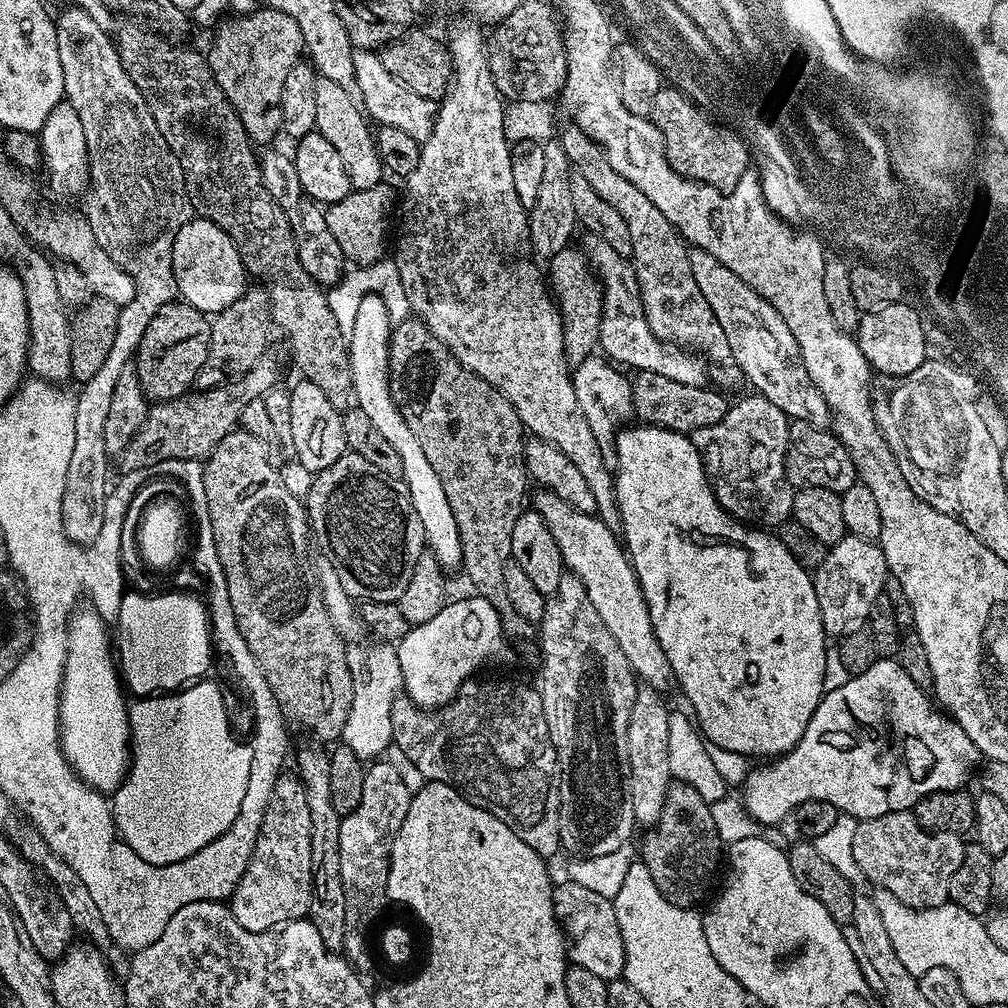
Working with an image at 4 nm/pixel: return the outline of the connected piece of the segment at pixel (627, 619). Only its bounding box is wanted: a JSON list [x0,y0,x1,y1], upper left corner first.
[534,490,674,694]

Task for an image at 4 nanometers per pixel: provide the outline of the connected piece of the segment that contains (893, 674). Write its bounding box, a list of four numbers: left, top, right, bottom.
[742,658,982,821]

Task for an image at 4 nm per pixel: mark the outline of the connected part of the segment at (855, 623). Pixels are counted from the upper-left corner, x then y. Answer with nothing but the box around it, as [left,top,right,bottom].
[814,535,890,638]

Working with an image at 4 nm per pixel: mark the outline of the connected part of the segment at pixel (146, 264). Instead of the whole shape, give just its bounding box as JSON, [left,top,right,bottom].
[55,8,190,545]

